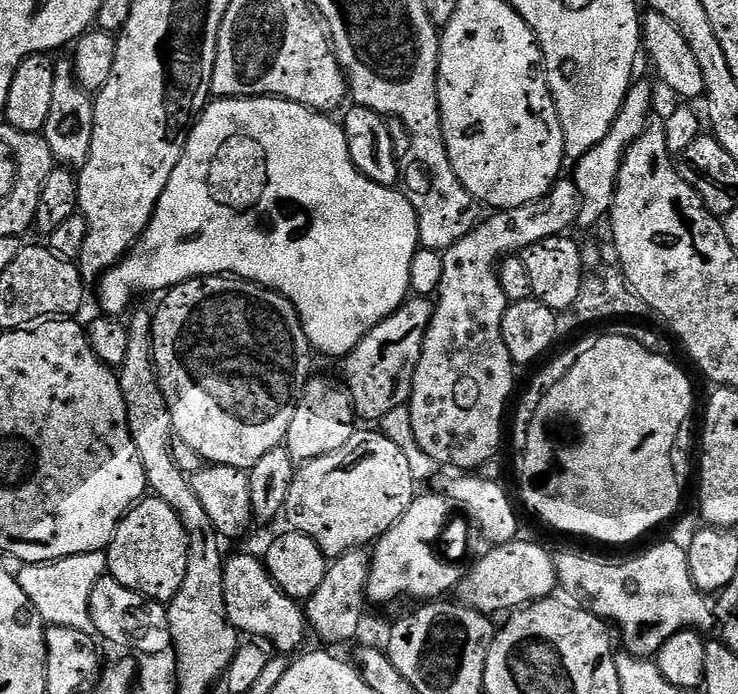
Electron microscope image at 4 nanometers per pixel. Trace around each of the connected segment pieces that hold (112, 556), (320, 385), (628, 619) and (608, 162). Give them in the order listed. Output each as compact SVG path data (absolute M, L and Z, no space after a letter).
M148 494L120 519L120 525L114 530L106 549L107 575L122 582L122 586L142 594L147 600L167 602L174 598L174 594L178 594L182 586L182 578L186 576L187 549L186 530L182 530L182 522L178 522L178 514L174 514L174 510L170 510L170 506L166 506L166 502L162 502L157 496Z
M312 378L300 392L294 418L290 418L290 430L286 430L283 443L297 465L314 458L322 458L322 454L334 454L334 450L346 446L346 442L350 442L352 435L358 431L358 417L348 389L337 384L332 380Z
M656 544L649 552L636 556L633 560L624 560L615 564L604 556L595 556L592 552L556 552L556 582L561 589L569 592L569 597L583 602L588 611L600 617L609 625L620 627L618 640L624 643L623 651L630 656L641 658L655 657L657 650L674 634L685 630L705 630L713 627L714 612L706 601L705 593L699 592L690 578L688 554L676 544Z
M640 80L637 84L627 85L623 93L618 114L612 120L608 132L603 133L589 147L588 151L579 157L576 164L574 179L578 197L576 224L579 227L592 228L600 219L607 217L612 210L612 198L616 193L618 170L622 166L622 158L626 150L648 128L652 112L652 84L648 80Z

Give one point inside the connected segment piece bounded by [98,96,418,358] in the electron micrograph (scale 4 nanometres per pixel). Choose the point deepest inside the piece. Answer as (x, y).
(265, 191)

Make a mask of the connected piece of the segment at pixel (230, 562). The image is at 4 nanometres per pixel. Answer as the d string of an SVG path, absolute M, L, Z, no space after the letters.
M229 555L225 559L224 602L228 620L234 625L237 632L248 638L267 642L277 653L295 653L297 651L295 648L303 642L304 635L309 635L305 609L297 601L290 599L272 581L268 569L257 557L255 560L252 556Z

